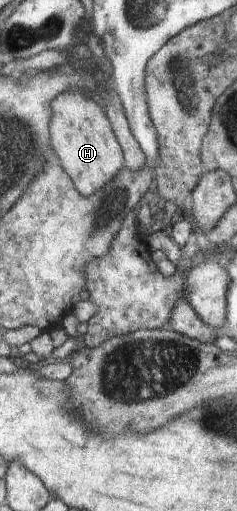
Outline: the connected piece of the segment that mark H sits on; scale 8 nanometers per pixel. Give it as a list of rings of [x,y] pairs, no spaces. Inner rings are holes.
[[[68,89],[52,102],[49,134],[52,134],[53,154],[82,195],[92,196],[117,178],[123,169],[123,150],[118,146],[117,135],[110,128],[108,119],[98,102],[92,100],[90,94],[84,94],[82,89]]]

